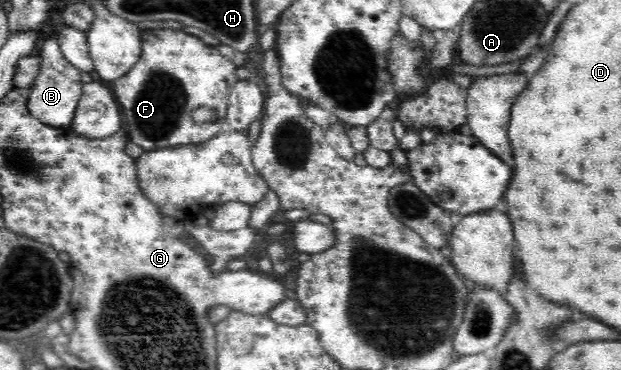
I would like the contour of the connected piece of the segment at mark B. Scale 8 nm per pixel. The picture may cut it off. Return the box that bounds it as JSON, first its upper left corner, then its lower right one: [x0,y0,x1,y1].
[26,34,82,130]

